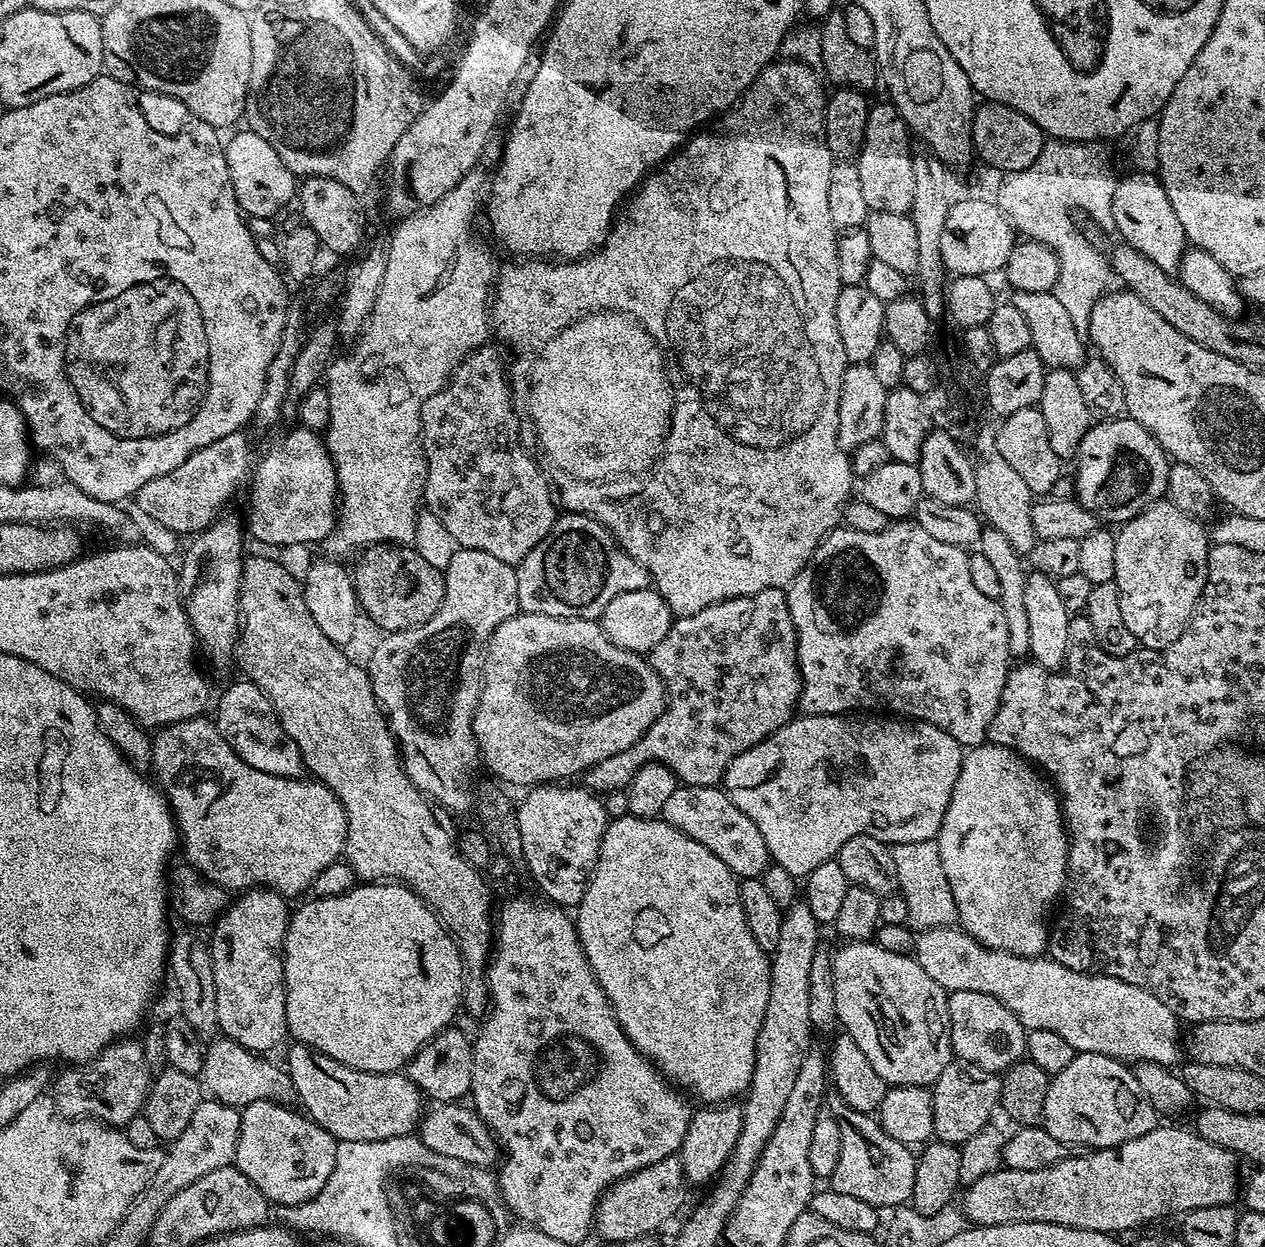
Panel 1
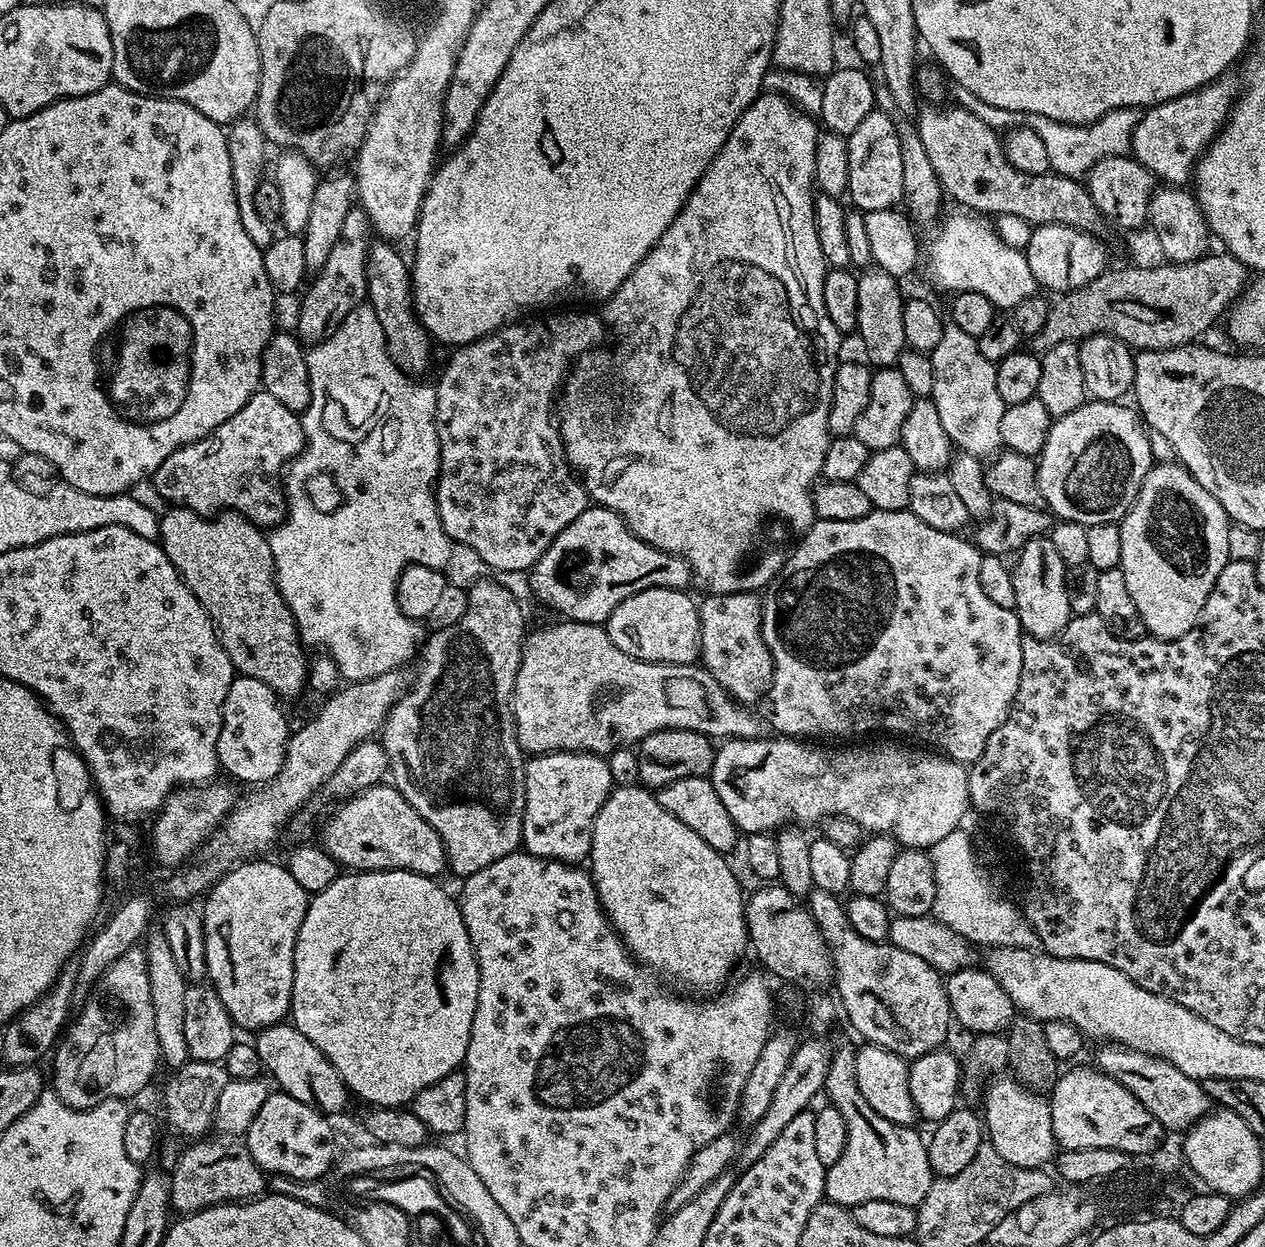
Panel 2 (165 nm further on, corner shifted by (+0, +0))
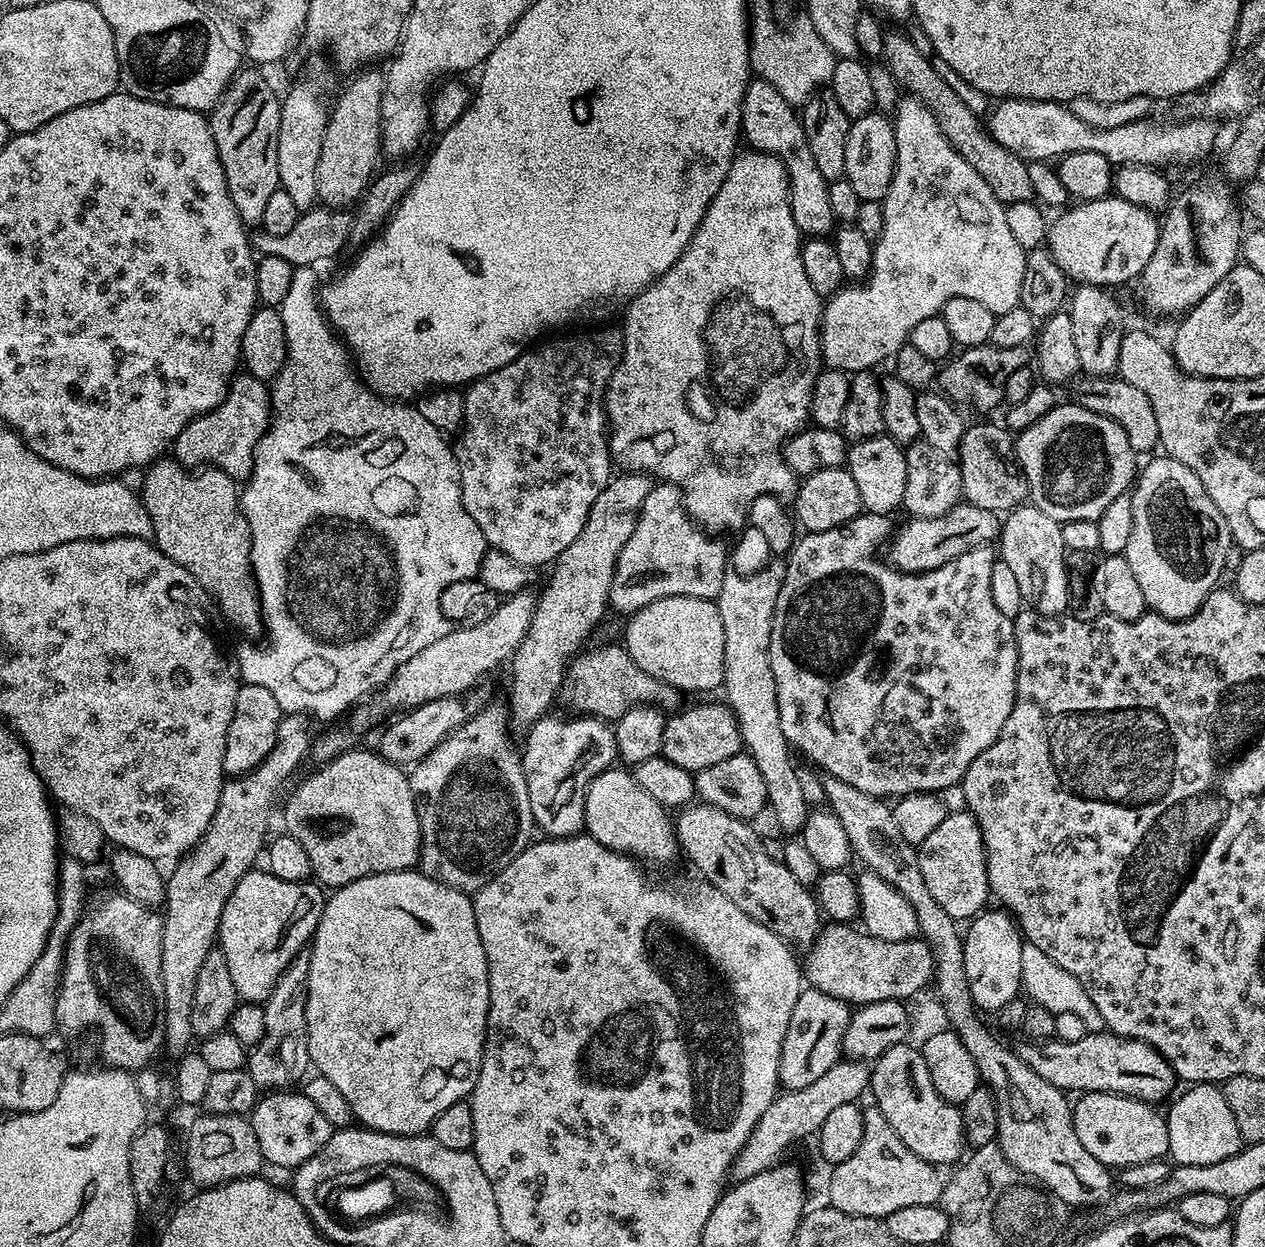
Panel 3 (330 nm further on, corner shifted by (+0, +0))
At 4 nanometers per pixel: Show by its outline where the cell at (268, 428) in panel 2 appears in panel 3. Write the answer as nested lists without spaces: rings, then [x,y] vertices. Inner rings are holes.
[[[240,374],[228,385],[228,393],[224,400],[212,412],[204,412],[196,416],[178,434],[178,438],[172,443],[171,451],[177,464],[196,470],[208,465],[213,468],[221,468],[233,481],[244,482],[252,475],[252,465],[256,462],[256,446],[260,443],[270,423],[270,388],[267,383],[247,374]]]

